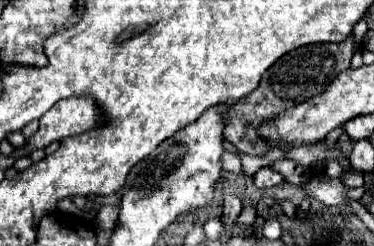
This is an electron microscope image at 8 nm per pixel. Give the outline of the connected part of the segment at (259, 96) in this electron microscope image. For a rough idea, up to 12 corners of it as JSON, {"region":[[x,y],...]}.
{"region":[[355,40],[309,44],[267,68],[231,104],[225,140],[265,154],[257,126],[321,94],[349,68]]}

